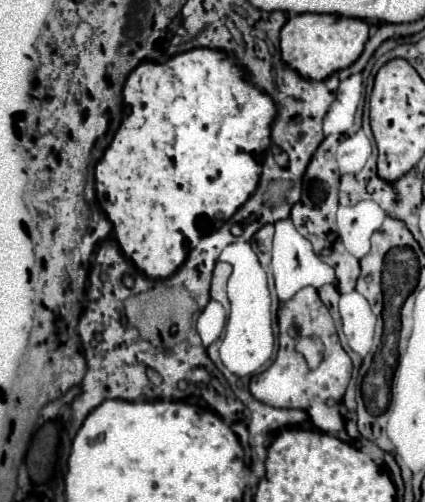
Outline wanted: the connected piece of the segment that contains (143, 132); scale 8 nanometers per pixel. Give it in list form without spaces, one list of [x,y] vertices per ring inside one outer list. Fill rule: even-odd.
[[[194,48],[182,54],[172,56],[166,62],[142,62],[126,80],[124,84],[124,110],[126,116],[104,152],[102,160],[96,166],[96,198],[100,206],[104,208],[106,216],[114,224],[114,234],[118,238],[118,244],[122,246],[124,254],[150,278],[166,278],[178,270],[178,266],[186,260],[186,254],[192,244],[196,244],[202,236],[212,234],[222,226],[222,222],[230,220],[230,216],[252,196],[252,192],[258,186],[260,172],[262,172],[262,158],[266,148],[270,146],[270,124],[276,116],[276,104],[270,98],[270,94],[262,92],[258,86],[254,86],[250,80],[244,78],[242,66],[232,58],[232,54],[226,54],[224,50],[212,50],[212,48]]]

